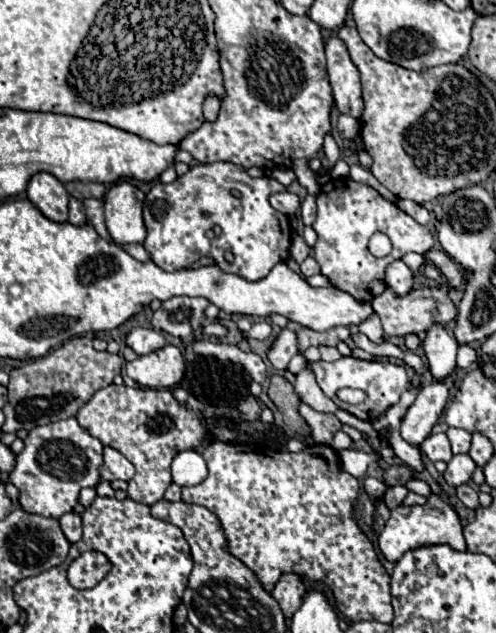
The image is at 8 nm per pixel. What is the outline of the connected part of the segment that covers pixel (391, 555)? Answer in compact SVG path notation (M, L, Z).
M429 495L427 505L413 505L413 507L405 507L399 505L391 511L391 517L383 529L383 533L379 535L379 549L383 553L383 557L387 561L399 561L403 557L403 553L407 553L409 549L419 549L421 545L449 545L457 551L465 551L465 539L463 539L463 527L459 521L459 515L455 513L455 509L451 505L447 505L445 501L441 501L439 495Z

